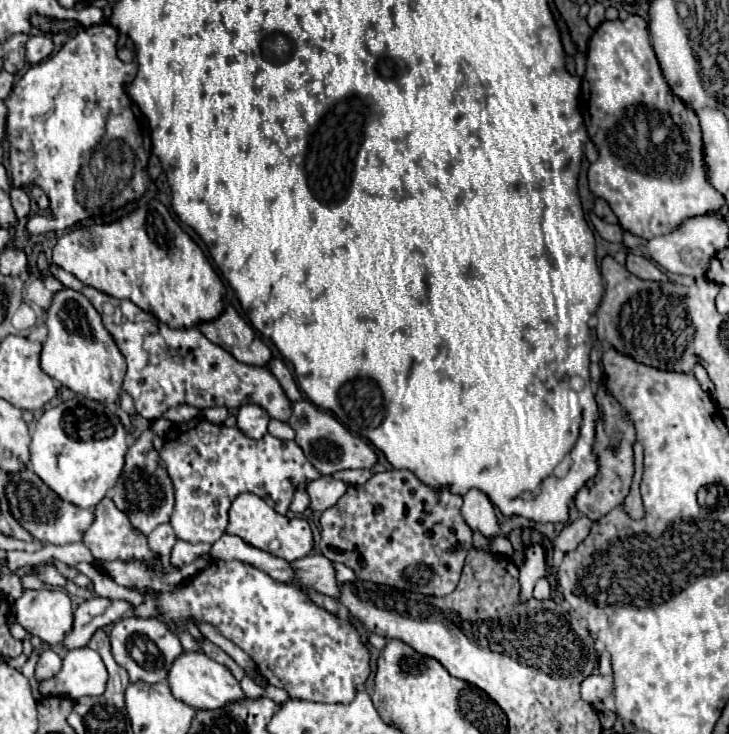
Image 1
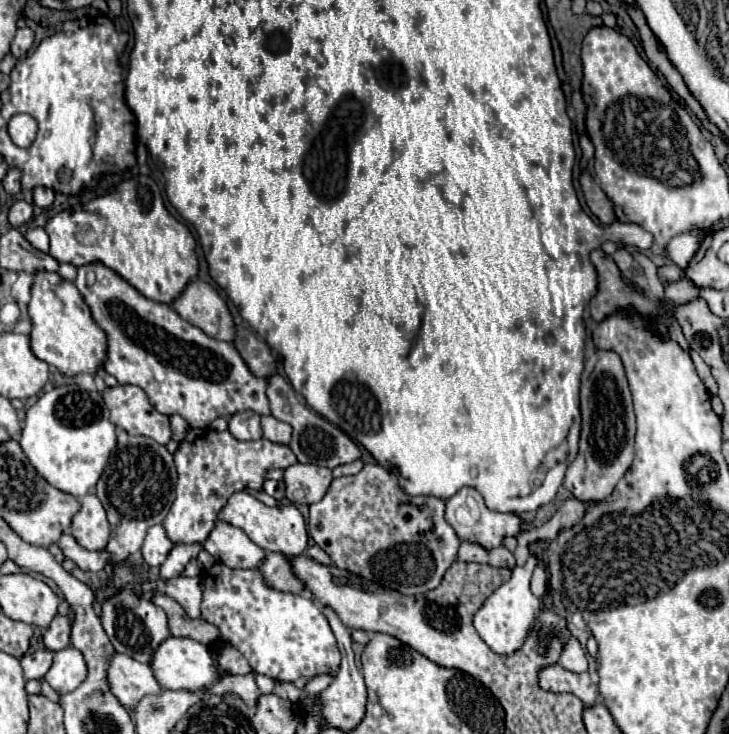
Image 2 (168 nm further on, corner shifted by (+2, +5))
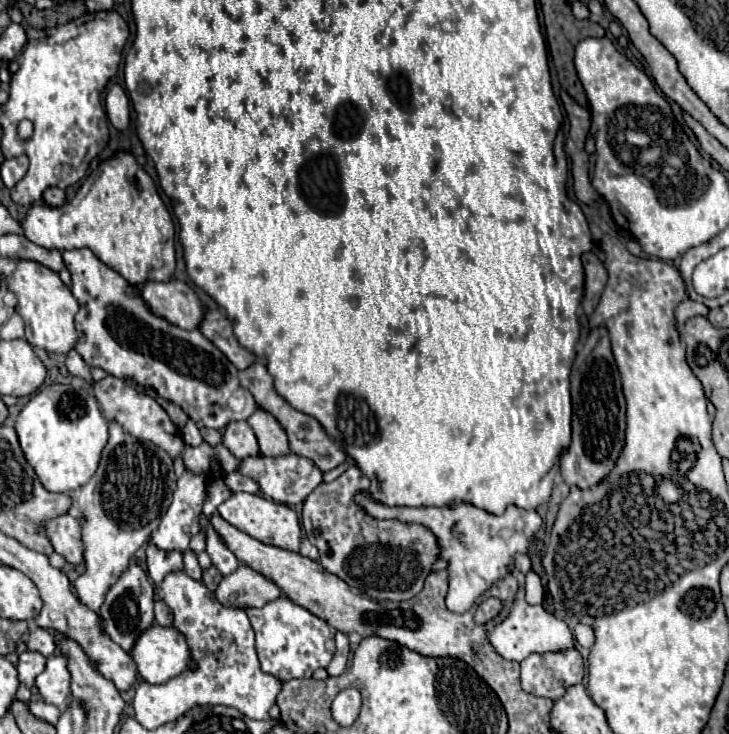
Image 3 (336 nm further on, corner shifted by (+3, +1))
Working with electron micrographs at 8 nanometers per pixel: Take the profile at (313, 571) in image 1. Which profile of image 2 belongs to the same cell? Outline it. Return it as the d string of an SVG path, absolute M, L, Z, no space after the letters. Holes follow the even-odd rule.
M266 553L264 563L256 567L264 575L264 583L276 591L288 591L288 593L302 593L304 585L294 577L288 559L282 553Z

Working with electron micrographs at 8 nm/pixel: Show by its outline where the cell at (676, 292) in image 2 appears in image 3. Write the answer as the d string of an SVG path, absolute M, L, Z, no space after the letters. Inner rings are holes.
M685 299L677 305L675 309L675 319L677 319L677 329L679 333L683 333L683 325L689 317L695 317L695 315L707 315L707 307L703 303L697 303L693 299Z

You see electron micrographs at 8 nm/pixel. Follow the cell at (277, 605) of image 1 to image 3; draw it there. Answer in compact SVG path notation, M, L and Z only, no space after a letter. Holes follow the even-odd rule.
M279 597L263 607L247 607L245 613L255 631L255 649L263 673L277 677L279 681L303 679L311 677L315 669L331 663L335 655L335 635L331 627L289 597Z

